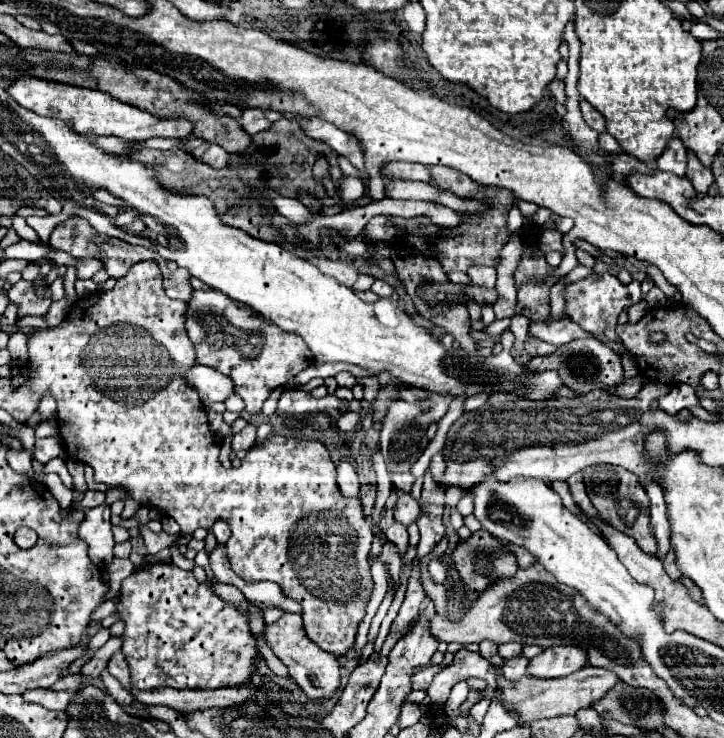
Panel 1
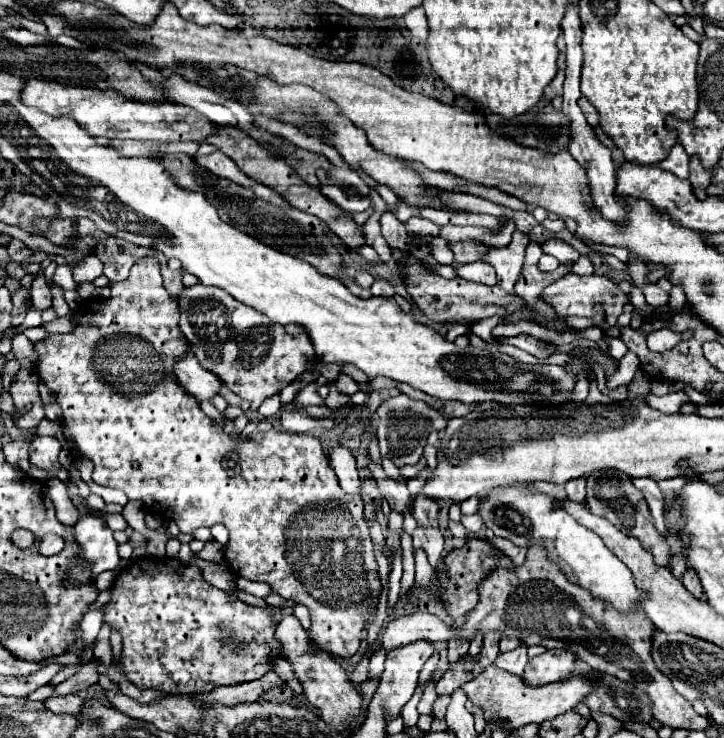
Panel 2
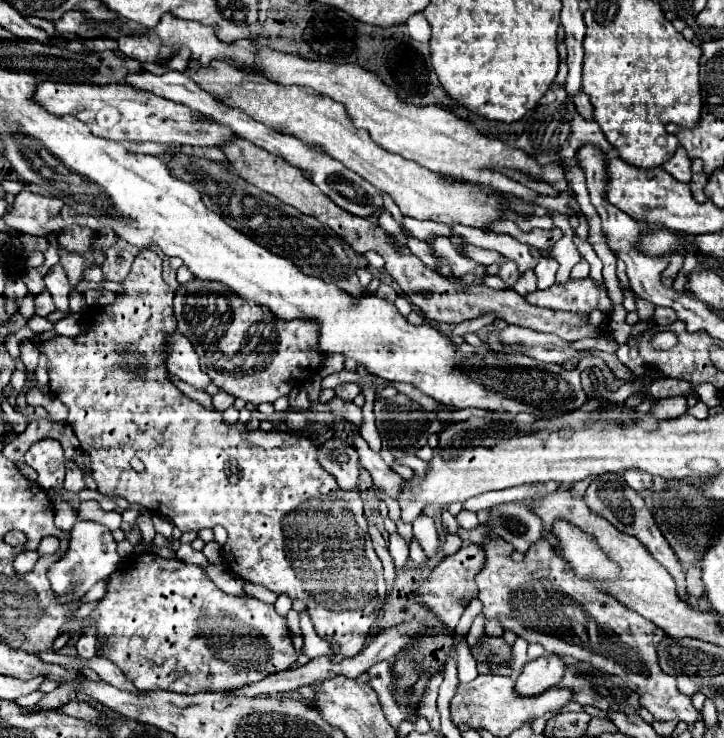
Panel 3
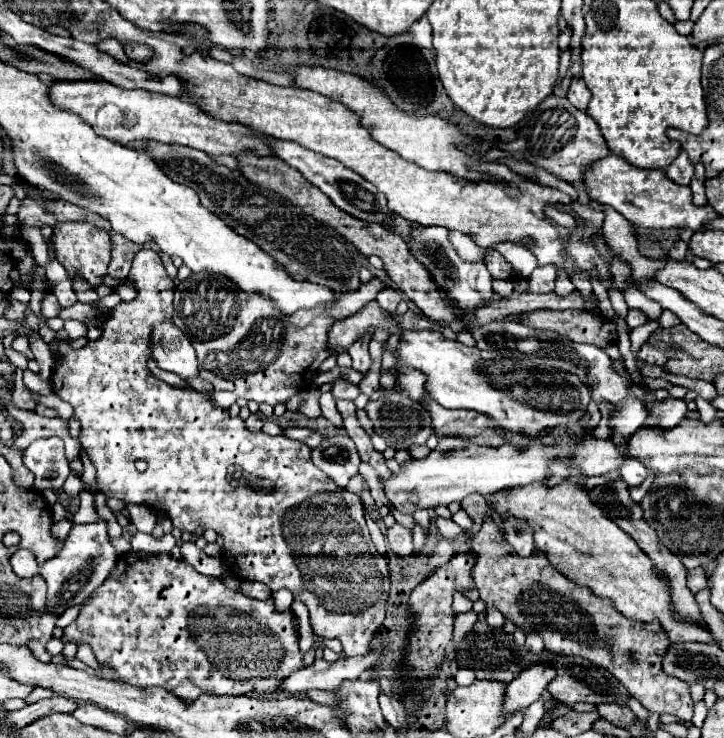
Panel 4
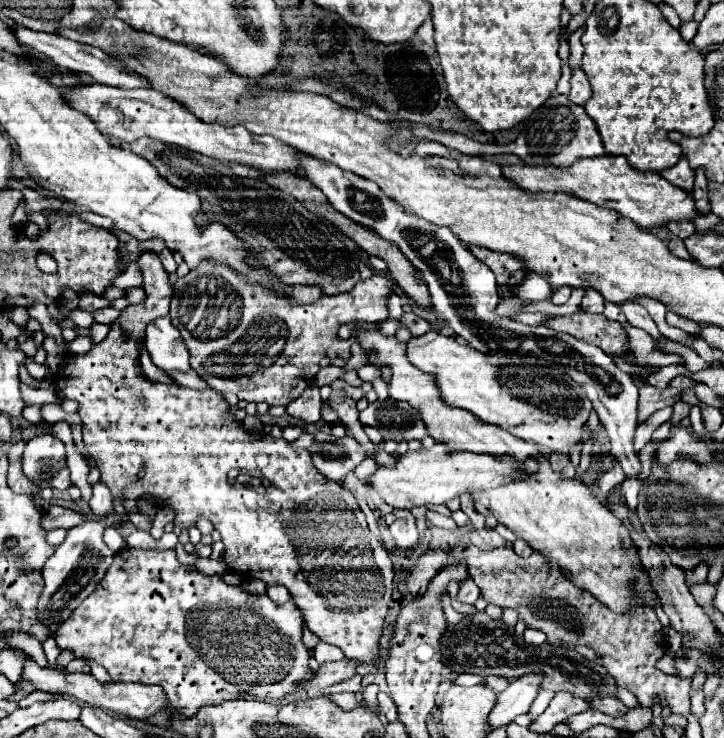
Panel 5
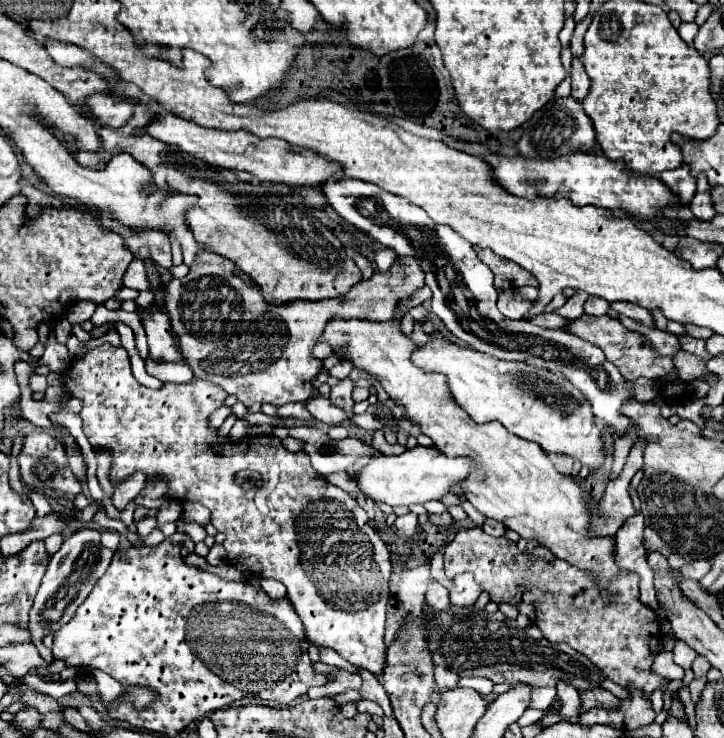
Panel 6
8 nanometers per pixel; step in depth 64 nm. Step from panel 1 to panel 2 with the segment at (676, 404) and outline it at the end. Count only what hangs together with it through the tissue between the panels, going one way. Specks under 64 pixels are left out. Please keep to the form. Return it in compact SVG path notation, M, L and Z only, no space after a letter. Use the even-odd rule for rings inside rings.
M674 390L666 396L648 396L648 404L660 412L666 412L666 414L674 414L674 412L680 412L680 406L690 402L688 394L684 390Z

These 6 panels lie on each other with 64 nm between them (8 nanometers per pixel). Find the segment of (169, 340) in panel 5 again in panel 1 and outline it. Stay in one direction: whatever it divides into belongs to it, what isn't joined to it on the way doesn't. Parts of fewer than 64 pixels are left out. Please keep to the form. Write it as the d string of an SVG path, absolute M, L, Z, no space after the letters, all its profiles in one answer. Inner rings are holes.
M200 364L192 366L192 370L186 374L186 380L190 386L198 390L204 406L210 406L214 402L226 402L226 398L236 392L228 376L208 366L200 366Z

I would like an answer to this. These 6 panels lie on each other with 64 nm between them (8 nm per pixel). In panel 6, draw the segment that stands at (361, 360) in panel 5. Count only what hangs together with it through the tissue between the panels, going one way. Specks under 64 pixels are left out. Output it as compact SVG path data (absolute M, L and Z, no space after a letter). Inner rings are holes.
M348 360L340 361L337 365L329 370L331 376L338 379L344 379L349 376L354 366Z

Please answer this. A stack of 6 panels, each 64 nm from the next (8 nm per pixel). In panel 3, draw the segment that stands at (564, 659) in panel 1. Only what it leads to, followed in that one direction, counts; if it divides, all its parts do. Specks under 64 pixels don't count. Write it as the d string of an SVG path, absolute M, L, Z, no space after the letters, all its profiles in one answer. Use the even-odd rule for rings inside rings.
M552 654L546 658L536 658L532 662L528 662L522 670L522 674L516 680L516 692L520 696L534 696L544 692L546 688L556 686L556 682L560 682L560 678L566 672L566 662Z

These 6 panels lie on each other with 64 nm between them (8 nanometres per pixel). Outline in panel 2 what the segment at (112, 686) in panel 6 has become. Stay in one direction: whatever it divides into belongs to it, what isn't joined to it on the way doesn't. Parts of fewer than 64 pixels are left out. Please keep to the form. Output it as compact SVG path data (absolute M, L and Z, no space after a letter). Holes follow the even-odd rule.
M92 608L86 616L84 616L84 622L80 626L80 638L84 642L84 646L90 646L98 632L100 632L100 626L104 622L104 616L106 616L106 610L104 608Z

